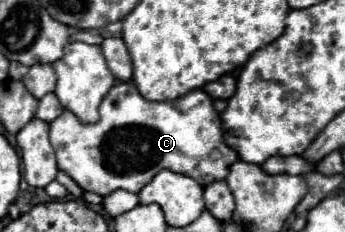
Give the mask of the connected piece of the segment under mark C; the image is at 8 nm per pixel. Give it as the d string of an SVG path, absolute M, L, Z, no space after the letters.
M118 82L110 88L100 104L100 120L94 124L80 122L70 110L64 110L54 124L50 124L50 142L56 150L58 168L66 172L82 190L106 196L114 190L140 192L160 170L172 170L198 180L202 186L228 176L228 168L238 160L236 152L222 144L220 116L214 110L212 98L204 90L192 90L186 96L170 102L146 100L132 82Z

